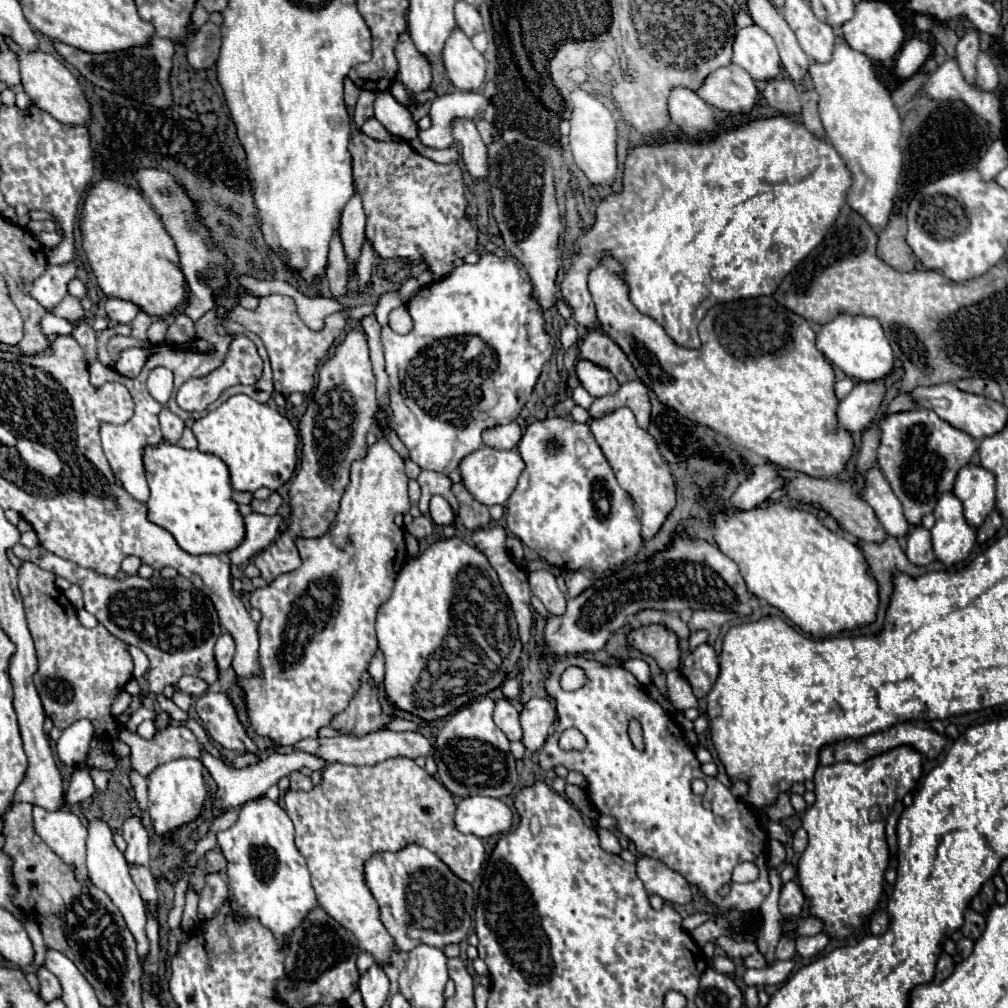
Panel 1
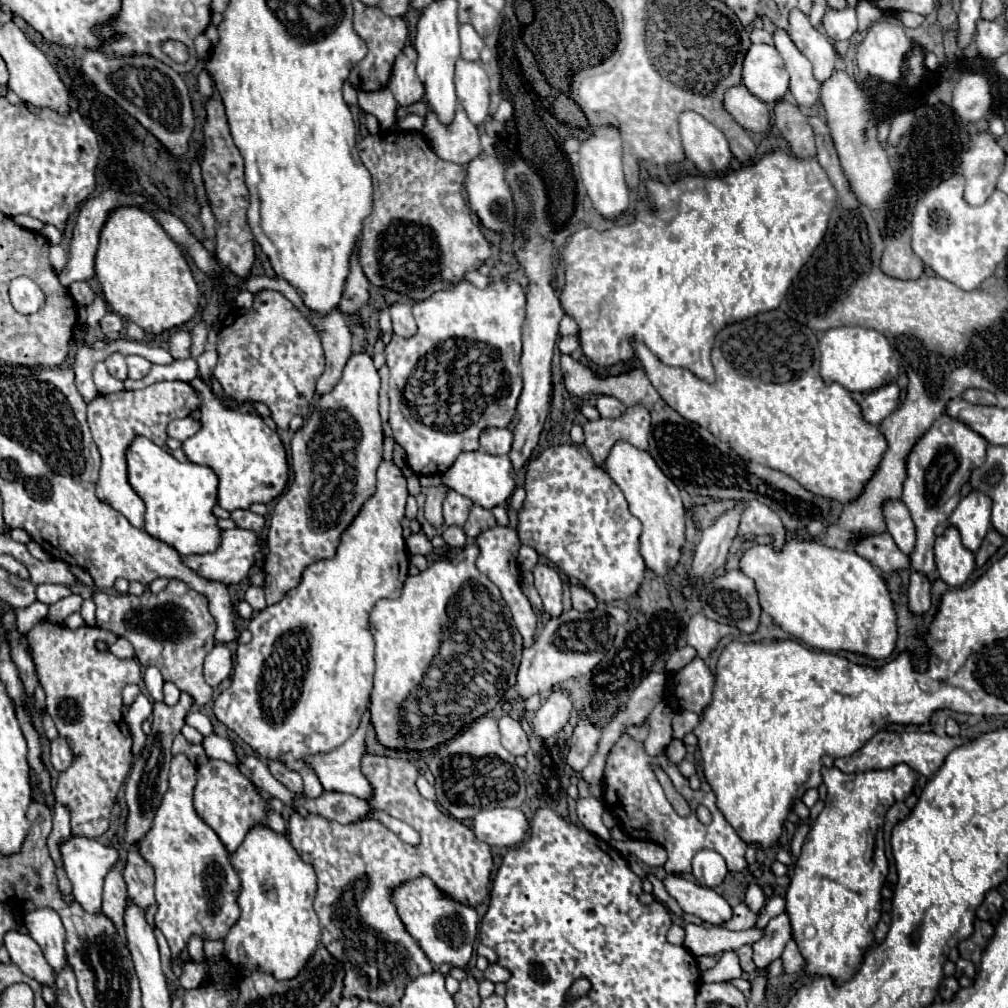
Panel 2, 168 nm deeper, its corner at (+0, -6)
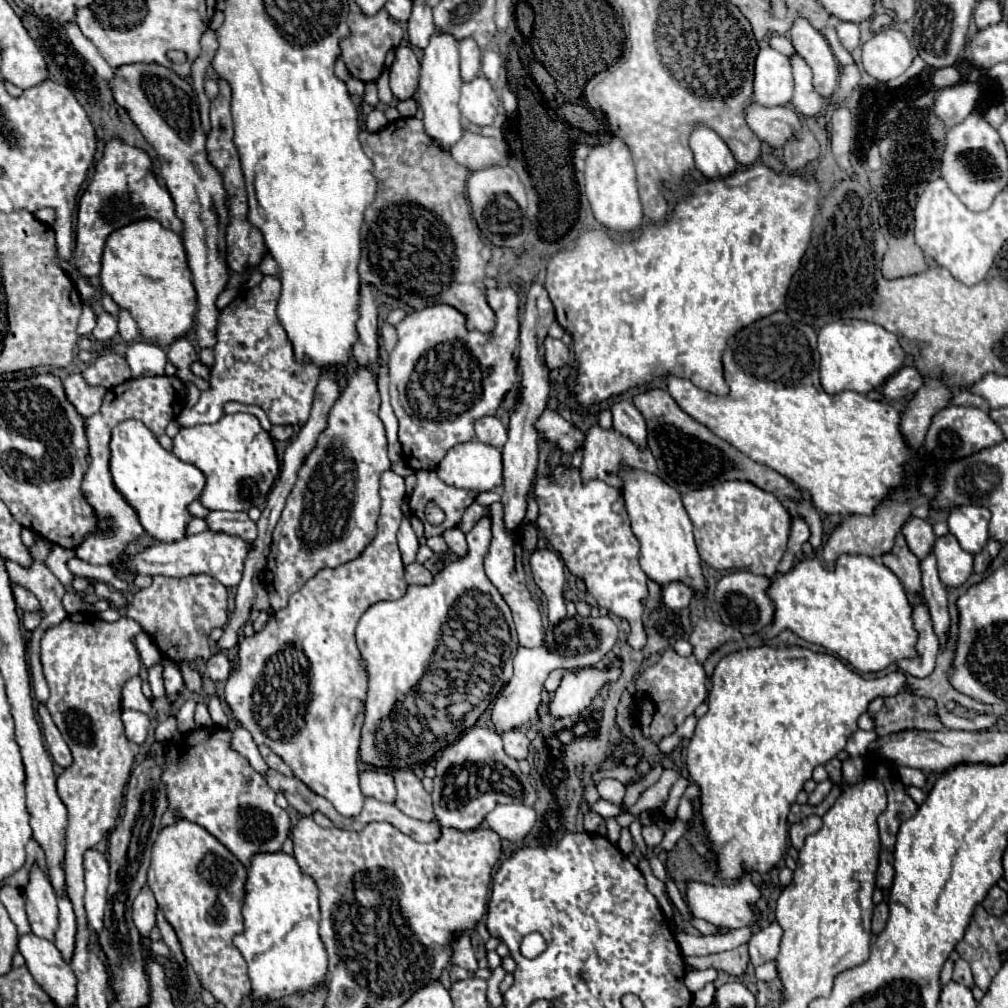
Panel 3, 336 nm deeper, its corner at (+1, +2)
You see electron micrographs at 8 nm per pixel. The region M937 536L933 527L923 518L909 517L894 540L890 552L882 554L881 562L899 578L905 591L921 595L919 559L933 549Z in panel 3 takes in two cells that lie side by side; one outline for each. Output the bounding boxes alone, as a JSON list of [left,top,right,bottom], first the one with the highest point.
[[901,517,937,559],[882,533,921,595]]

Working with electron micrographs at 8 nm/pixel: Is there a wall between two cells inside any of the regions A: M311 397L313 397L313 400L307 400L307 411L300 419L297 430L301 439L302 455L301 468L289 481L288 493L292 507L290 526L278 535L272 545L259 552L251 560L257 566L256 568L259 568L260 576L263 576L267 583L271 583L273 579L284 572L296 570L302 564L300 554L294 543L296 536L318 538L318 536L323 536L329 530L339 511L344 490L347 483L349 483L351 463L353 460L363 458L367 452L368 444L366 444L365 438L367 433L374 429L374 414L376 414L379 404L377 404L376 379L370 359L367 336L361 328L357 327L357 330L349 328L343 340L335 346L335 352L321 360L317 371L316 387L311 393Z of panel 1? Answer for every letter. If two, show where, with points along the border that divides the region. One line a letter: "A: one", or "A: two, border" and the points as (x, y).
A: one

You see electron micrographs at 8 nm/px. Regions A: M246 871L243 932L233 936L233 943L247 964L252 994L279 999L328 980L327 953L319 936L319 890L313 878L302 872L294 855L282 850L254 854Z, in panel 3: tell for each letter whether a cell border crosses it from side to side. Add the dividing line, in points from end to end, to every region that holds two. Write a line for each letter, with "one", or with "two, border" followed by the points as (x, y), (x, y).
A: one

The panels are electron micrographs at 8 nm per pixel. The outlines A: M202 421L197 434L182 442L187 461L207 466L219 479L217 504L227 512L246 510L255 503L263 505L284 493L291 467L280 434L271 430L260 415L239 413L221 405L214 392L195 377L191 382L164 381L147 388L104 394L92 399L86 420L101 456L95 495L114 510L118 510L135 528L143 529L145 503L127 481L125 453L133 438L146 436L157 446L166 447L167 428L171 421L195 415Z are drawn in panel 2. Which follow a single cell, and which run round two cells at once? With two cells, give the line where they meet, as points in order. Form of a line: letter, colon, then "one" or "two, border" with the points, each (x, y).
A: two, border (188, 382), (199, 398), (198, 411)

